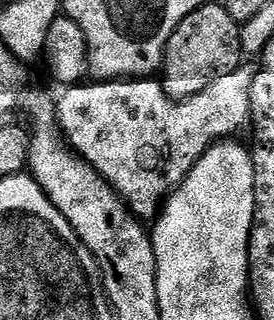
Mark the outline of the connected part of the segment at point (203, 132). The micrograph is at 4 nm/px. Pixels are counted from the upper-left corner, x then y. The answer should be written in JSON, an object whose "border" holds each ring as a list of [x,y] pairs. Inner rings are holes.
{"border":[[[239,66],[232,74],[216,78],[207,88],[200,90],[200,94],[187,100],[171,100],[161,83],[154,78],[76,84],[67,87],[62,97],[57,97],[58,125],[62,127],[67,145],[113,186],[133,216],[143,222],[150,222],[161,213],[167,196],[182,185],[184,178],[206,151],[216,143],[237,137],[237,132],[245,128],[247,131],[255,69],[246,67]]]}

